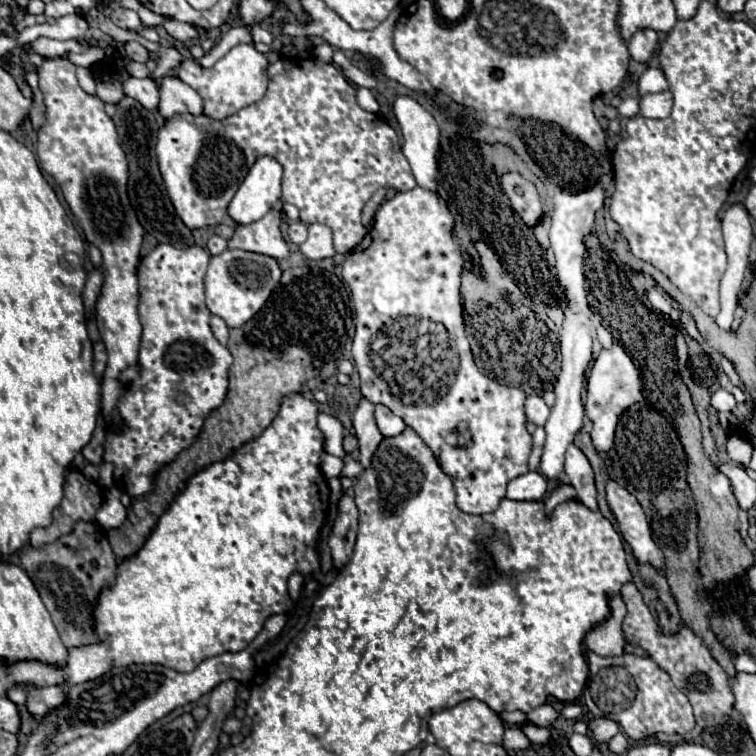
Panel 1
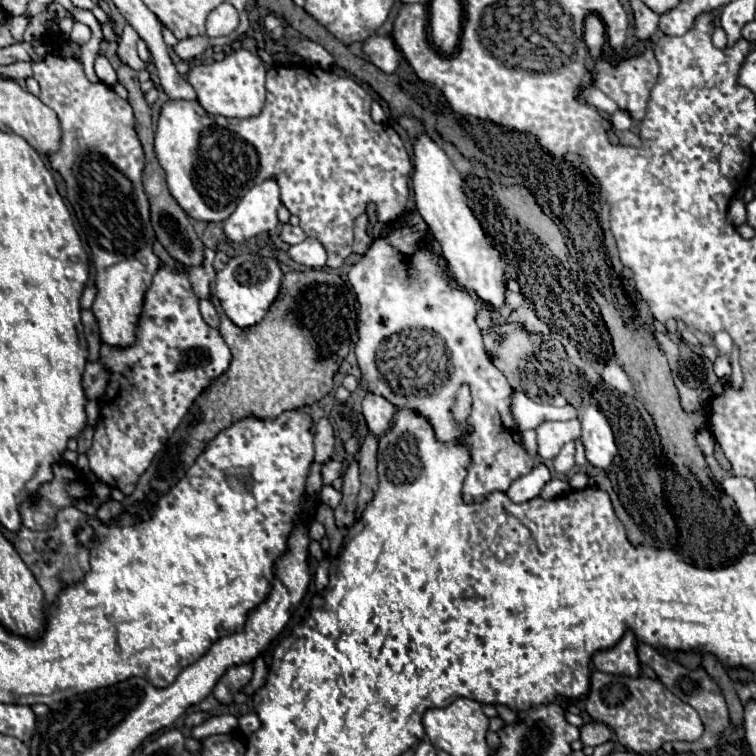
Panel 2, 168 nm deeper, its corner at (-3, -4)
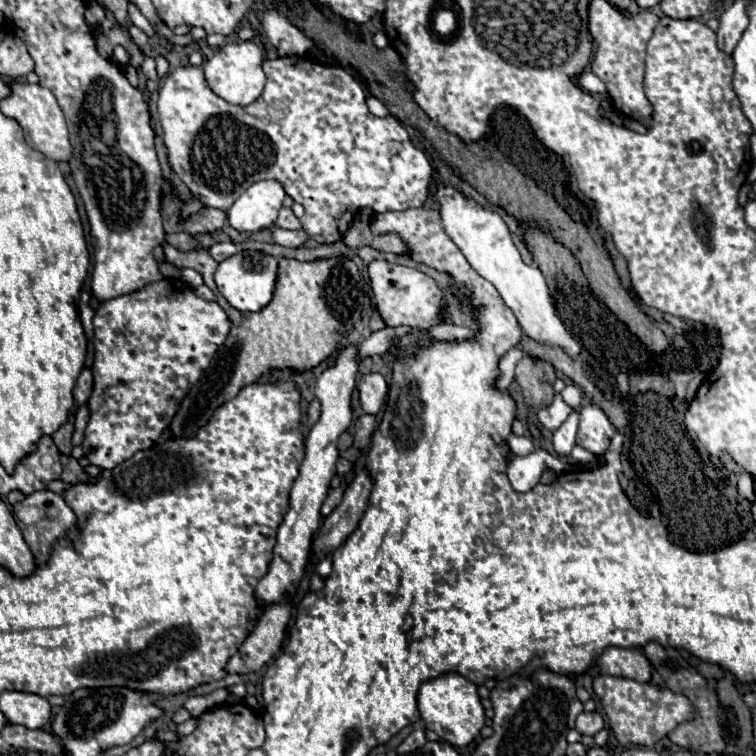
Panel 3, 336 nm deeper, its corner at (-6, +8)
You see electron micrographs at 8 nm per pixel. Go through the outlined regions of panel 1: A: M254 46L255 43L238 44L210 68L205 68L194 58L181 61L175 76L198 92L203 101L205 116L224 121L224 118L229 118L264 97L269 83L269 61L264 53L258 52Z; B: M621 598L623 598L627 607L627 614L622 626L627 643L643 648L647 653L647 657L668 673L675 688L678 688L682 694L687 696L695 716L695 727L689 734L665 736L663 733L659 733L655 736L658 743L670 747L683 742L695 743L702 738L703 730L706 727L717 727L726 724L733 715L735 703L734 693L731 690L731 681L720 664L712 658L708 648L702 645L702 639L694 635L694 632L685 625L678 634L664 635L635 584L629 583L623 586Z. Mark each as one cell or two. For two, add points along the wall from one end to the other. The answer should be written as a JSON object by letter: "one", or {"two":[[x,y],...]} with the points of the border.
{"A":"one","B":"one"}

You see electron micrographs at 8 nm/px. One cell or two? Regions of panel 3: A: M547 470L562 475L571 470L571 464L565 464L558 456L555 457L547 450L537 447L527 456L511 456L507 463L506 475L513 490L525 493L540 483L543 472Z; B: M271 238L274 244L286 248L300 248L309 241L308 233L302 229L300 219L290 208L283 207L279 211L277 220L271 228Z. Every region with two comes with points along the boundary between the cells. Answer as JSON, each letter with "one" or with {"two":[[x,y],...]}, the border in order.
{"A":"one","B":{"two":[[274,225],[292,230],[301,229]]}}

